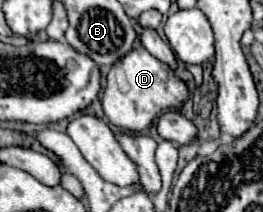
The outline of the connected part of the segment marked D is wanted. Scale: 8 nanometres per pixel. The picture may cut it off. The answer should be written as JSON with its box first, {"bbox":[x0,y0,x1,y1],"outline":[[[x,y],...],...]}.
{"bbox":[102,46,188,134],"outline":[[[142,46],[130,50],[108,72],[108,84],[102,96],[104,118],[110,126],[124,134],[142,134],[154,126],[156,116],[164,108],[180,106],[188,98],[186,84],[160,60],[156,60]]]}

